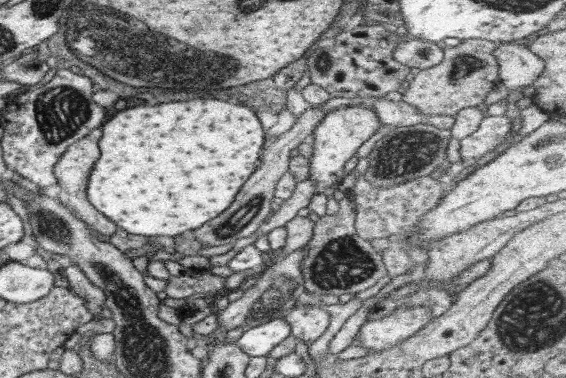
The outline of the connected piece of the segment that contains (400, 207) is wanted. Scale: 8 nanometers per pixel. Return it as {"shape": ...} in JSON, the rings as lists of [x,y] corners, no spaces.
{"shape":[[[357,175],[353,188],[347,193],[353,199],[356,236],[371,241],[391,235],[403,238],[411,234],[413,227],[419,223],[419,217],[423,217],[427,211],[437,205],[444,189],[445,187],[437,179],[429,175],[383,188],[373,186],[364,179],[363,175]]]}

